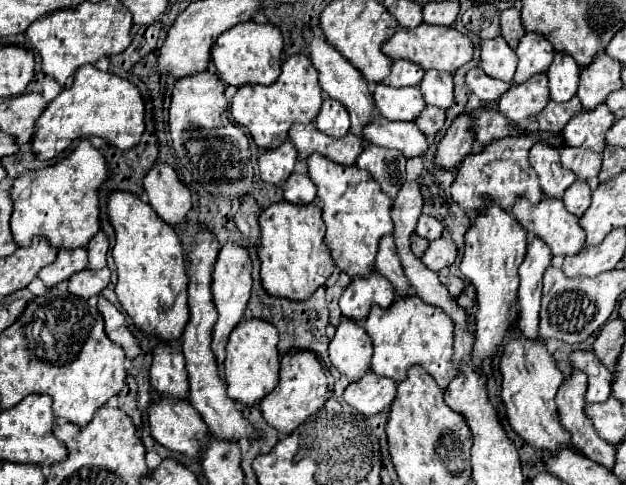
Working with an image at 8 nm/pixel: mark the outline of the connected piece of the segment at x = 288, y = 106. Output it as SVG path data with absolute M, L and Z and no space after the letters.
M291 55L281 63L281 75L273 85L241 85L237 87L237 93L231 101L231 115L235 123L243 125L257 147L261 149L273 149L279 147L291 123L311 123L315 119L315 113L319 113L319 107L323 103L323 91L319 87L319 71L311 65L307 55Z

